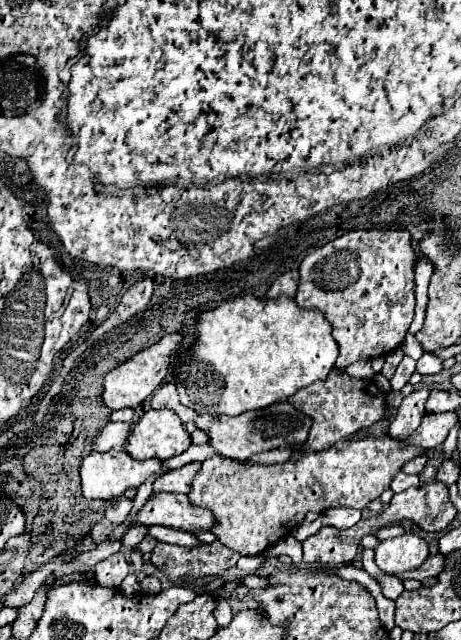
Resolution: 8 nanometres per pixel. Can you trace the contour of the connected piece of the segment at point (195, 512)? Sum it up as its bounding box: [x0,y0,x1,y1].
[133,494,213,532]

